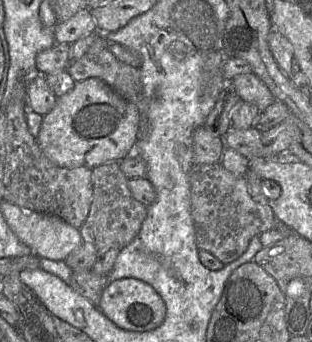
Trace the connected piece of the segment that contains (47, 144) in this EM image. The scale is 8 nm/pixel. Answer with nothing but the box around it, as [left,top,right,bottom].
[36,78,140,169]

